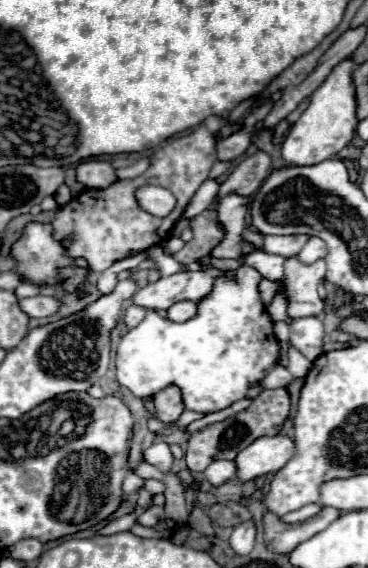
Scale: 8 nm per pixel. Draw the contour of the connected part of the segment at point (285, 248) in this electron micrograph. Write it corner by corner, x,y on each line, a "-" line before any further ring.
306,234
266,236
266,252
268,254
280,254
284,258
290,258
290,256
296,256
306,242
308,242
308,236

